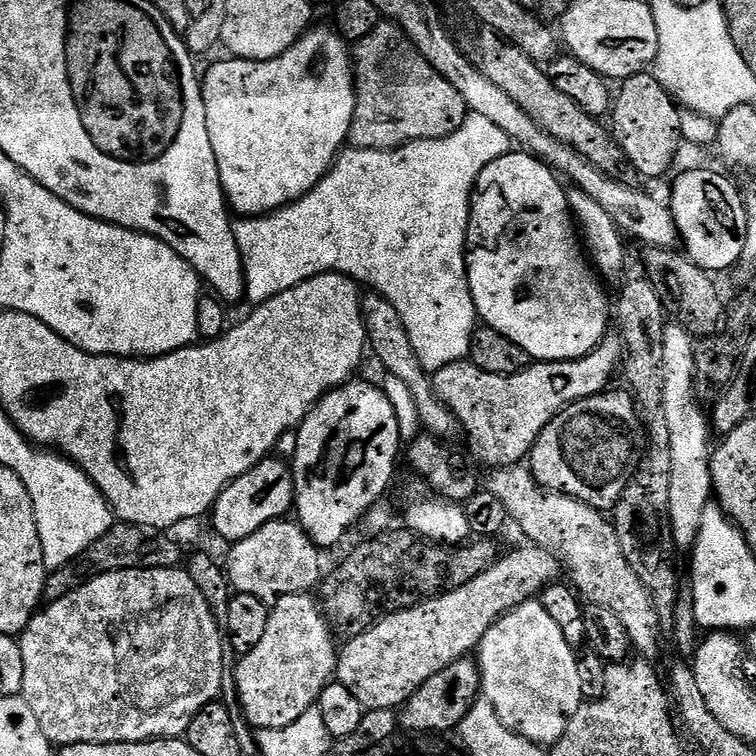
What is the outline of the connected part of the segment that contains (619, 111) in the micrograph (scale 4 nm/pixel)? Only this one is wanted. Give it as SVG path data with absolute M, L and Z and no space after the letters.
M653 73L632 75L619 88L613 101L610 130L638 176L660 178L671 168L682 147L681 109Z

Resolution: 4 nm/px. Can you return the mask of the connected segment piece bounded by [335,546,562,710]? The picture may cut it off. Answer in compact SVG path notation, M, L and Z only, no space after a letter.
M535 546L516 548L513 552L501 555L489 568L474 582L466 582L466 586L458 586L458 590L446 592L443 596L436 596L433 600L423 600L418 606L407 608L401 612L395 612L389 616L383 616L372 627L367 628L362 634L351 637L348 644L339 649L336 657L335 679L363 708L390 708L399 709L405 702L417 692L438 670L446 670L454 662L465 659L469 654L475 653L480 647L482 638L490 626L494 626L496 620L510 610L514 610L519 604L539 597L544 589L561 579L562 569L558 561L544 549Z

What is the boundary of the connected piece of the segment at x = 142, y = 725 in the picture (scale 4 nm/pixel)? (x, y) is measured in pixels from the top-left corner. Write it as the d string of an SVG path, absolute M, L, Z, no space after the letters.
M183 567L101 572L100 575L87 580L78 590L41 607L31 622L24 627L19 642L22 646L22 662L26 662L26 678L22 695L30 710L34 710L34 718L38 718L38 726L42 726L42 734L46 734L46 738L53 746L140 744L143 740L180 738L187 733L190 722L194 722L194 714L198 714L202 706L215 704L221 699L222 674L226 671L226 664L224 664L226 640L210 606L206 606L206 598L202 598L202 590L198 590L194 578L190 578L190 574Z

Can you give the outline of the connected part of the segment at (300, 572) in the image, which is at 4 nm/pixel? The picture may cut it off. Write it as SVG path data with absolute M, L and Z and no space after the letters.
M291 519L266 522L262 530L254 530L250 538L237 540L229 548L232 549L228 552L226 571L228 583L236 592L254 594L254 598L275 602L284 596L311 593L321 583L321 549L304 533L299 523Z

